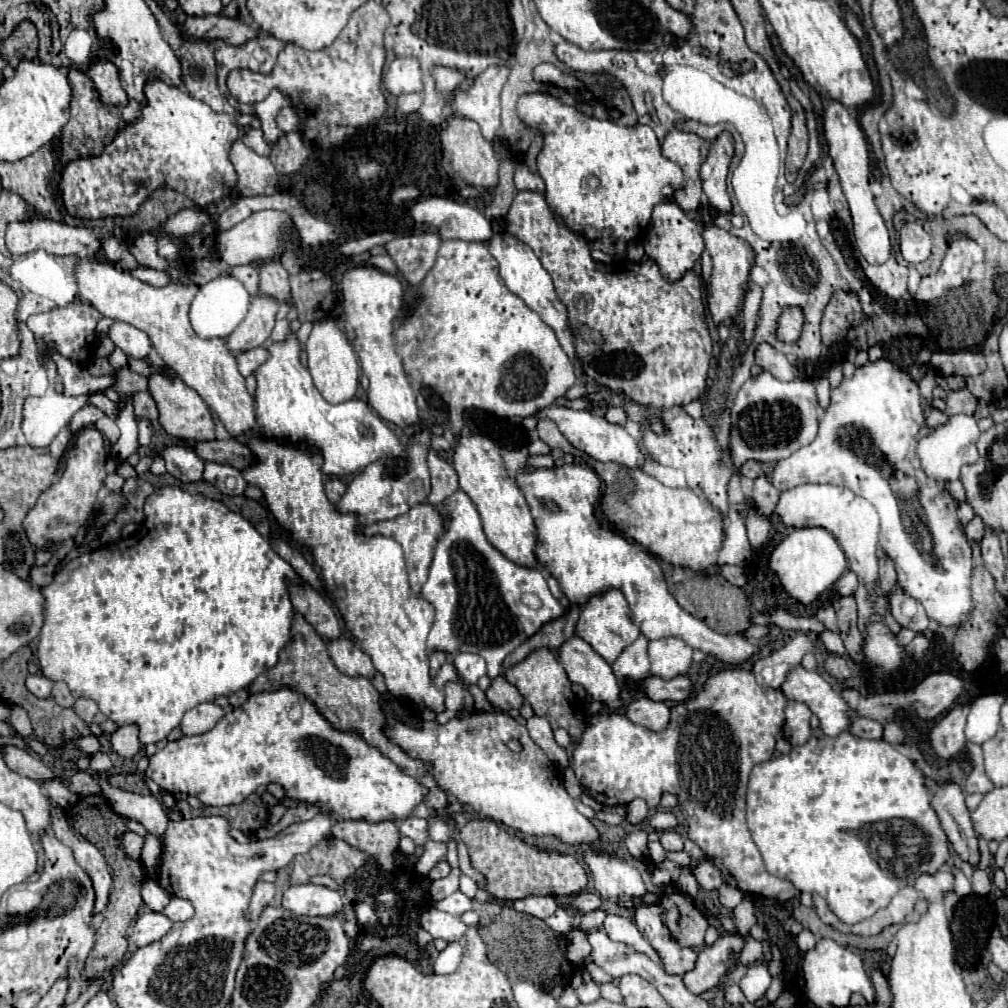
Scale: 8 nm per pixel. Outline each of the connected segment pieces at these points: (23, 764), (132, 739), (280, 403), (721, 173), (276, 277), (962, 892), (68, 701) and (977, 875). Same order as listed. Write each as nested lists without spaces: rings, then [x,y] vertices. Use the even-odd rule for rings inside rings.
[[[4,746],[2,754],[4,754],[8,768],[26,778],[32,778],[36,782],[48,782],[48,780],[58,778],[56,772],[52,768],[48,768],[36,754],[30,754],[16,746]]]
[[[120,726],[112,736],[110,736],[112,748],[126,758],[132,758],[140,750],[140,740],[138,740],[138,726]]]
[[[278,320],[268,346],[268,360],[256,370],[256,418],[258,432],[276,440],[308,440],[320,448],[324,456],[324,474],[348,476],[362,472],[368,464],[378,460],[408,460],[404,444],[398,436],[380,420],[380,416],[368,408],[362,400],[348,400],[342,404],[328,404],[310,380],[308,368],[300,362],[300,342],[288,320]]]
[[[722,132],[712,144],[708,158],[704,160],[700,168],[700,178],[702,178],[702,188],[704,194],[708,196],[710,204],[718,208],[720,212],[730,212],[732,204],[726,192],[726,176],[728,176],[728,166],[734,154],[734,142],[730,132]]]
[[[278,258],[262,262],[258,266],[260,272],[260,292],[268,294],[276,300],[288,302],[290,300],[290,284],[288,284],[288,272],[280,264]]]
[[[952,868],[954,876],[956,876],[956,886],[954,886],[954,894],[958,896],[968,896],[970,894],[970,880],[958,870],[958,868]]]
[[[56,682],[54,688],[52,688],[52,698],[56,700],[58,706],[64,706],[64,708],[70,708],[74,704],[74,696],[70,694],[68,686],[64,682]]]
[[[976,870],[974,872],[974,876],[972,876],[972,890],[976,892],[976,894],[980,894],[980,896],[986,896],[988,892],[990,892],[990,888],[992,888],[992,882],[990,882],[990,876],[984,872],[984,870]]]

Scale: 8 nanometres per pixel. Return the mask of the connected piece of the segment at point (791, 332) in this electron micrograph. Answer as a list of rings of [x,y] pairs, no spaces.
[[[790,308],[782,314],[780,326],[778,326],[778,338],[782,342],[794,342],[798,340],[802,330],[802,312],[798,308]]]

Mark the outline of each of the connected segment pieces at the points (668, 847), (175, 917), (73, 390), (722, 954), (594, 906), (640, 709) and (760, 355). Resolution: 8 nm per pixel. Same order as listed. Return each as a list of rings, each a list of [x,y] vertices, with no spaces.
[[[668,830],[668,832],[660,832],[660,844],[664,846],[666,852],[680,852],[684,850],[684,840],[678,832]]]
[[[172,898],[170,904],[162,910],[162,914],[166,914],[172,922],[180,922],[194,916],[194,906],[184,898]]]
[[[52,344],[48,346],[48,354],[52,356],[52,360],[57,367],[58,376],[62,378],[64,394],[80,396],[80,394],[88,394],[88,392],[110,388],[114,384],[112,376],[93,377],[89,375],[86,368],[54,352],[52,347]]]
[[[724,934],[718,938],[712,946],[706,946],[704,950],[698,952],[698,962],[696,968],[684,974],[684,986],[688,992],[700,996],[706,990],[712,990],[724,970],[730,964],[730,954],[740,952],[744,946],[744,938],[740,934]]]
[[[584,892],[584,894],[580,894],[580,896],[576,896],[574,900],[572,900],[572,904],[574,904],[574,908],[576,908],[576,912],[578,914],[588,914],[588,912],[592,912],[592,910],[598,910],[598,908],[602,908],[602,898],[594,892],[594,894],[590,894],[590,892]]]
[[[640,698],[628,704],[626,716],[644,728],[664,730],[670,718],[670,708],[664,702],[654,702],[650,698]]]
[[[762,342],[758,348],[756,348],[756,364],[762,368],[762,370],[768,370],[772,376],[776,376],[778,380],[786,382],[786,380],[792,380],[794,378],[794,366],[786,360],[784,354],[776,352],[772,346],[768,346],[766,342]]]

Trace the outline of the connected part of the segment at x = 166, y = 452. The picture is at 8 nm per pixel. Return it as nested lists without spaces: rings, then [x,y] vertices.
[[[168,446],[160,452],[148,450],[148,456],[164,458],[166,470],[182,482],[196,482],[202,478],[204,460],[200,462],[198,454],[190,446]]]

